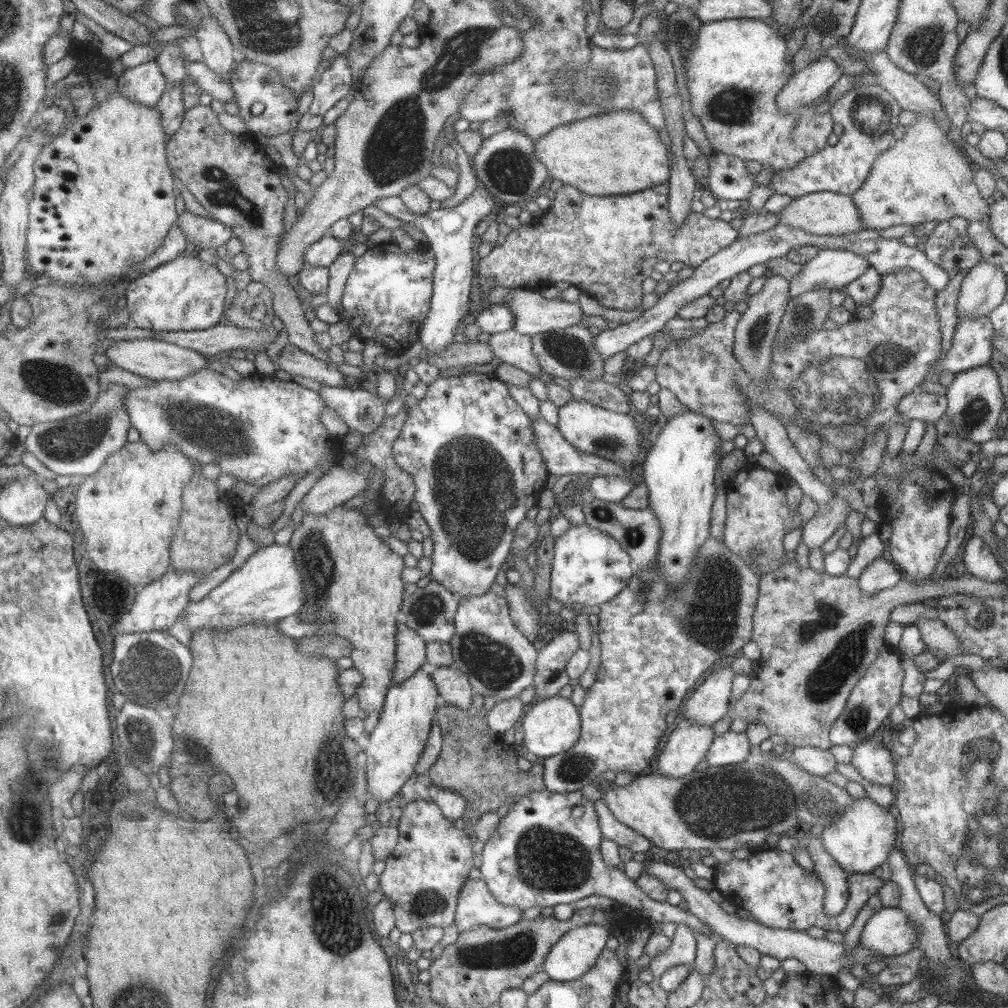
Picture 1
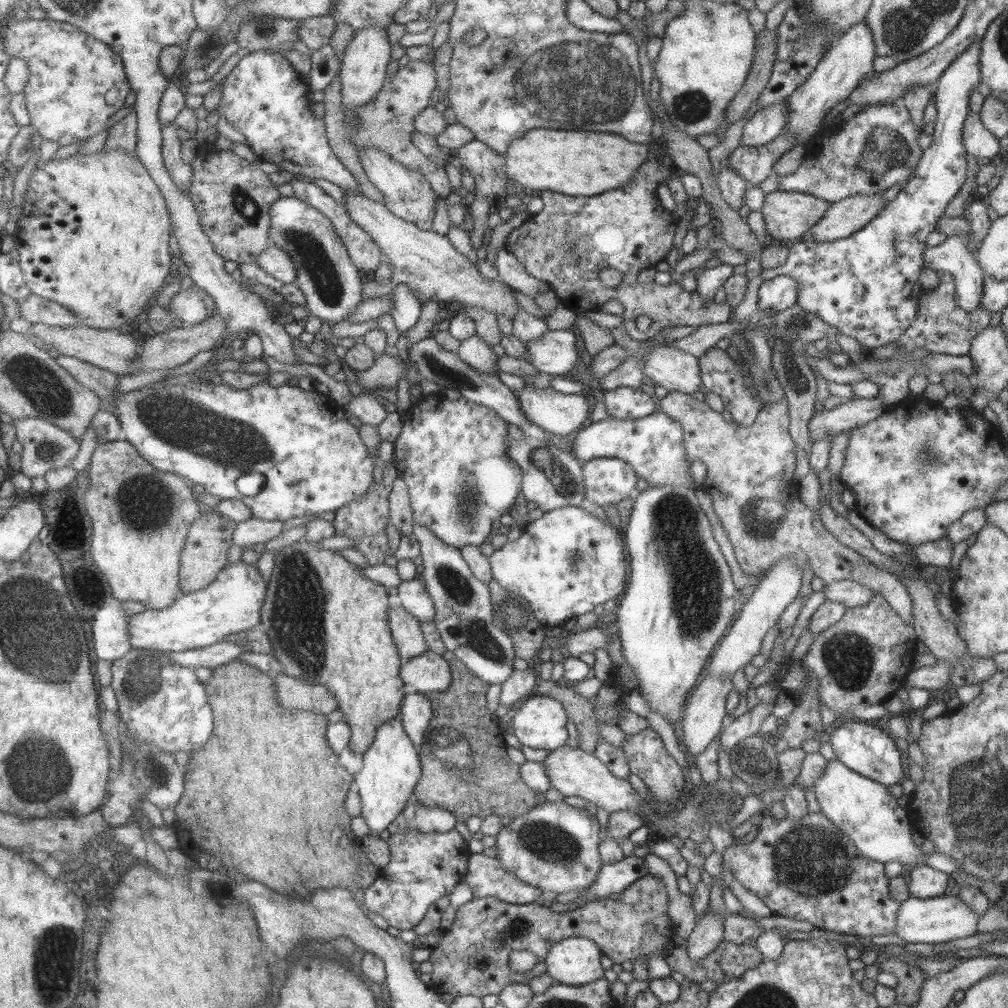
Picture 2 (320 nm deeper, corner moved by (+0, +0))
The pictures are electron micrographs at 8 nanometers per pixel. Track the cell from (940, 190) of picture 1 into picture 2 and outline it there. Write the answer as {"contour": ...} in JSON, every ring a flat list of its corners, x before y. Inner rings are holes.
{"contour":[[882,194,855,195,831,203,817,222,800,236,801,241,831,242,847,238,883,210]]}

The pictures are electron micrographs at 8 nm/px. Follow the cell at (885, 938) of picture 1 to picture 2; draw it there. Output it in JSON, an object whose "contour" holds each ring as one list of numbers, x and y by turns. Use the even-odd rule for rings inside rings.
{"contour":[[951,889,942,896,933,898,909,896,902,900,897,911,895,934,909,944,919,944,919,942,938,944,976,934,977,923,978,914,975,914]]}

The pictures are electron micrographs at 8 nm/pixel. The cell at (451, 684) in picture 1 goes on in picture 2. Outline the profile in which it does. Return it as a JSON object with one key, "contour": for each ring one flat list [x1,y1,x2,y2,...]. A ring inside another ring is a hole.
{"contour":[[429,650,405,661,399,668,399,679,415,688,415,693,425,695,431,691,445,690,451,684,447,661]]}

